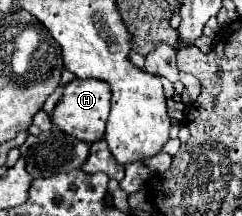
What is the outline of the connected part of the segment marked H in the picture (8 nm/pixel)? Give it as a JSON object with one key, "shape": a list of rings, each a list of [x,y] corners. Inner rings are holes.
{"shape":[[[71,80],[61,98],[57,100],[57,106],[51,114],[51,122],[65,134],[93,144],[97,140],[103,138],[105,134],[105,124],[107,124],[107,116],[109,116],[109,100],[111,100],[111,90],[103,80]]]}

